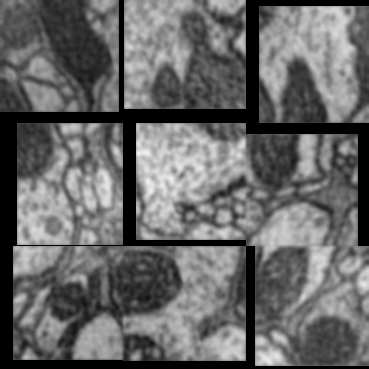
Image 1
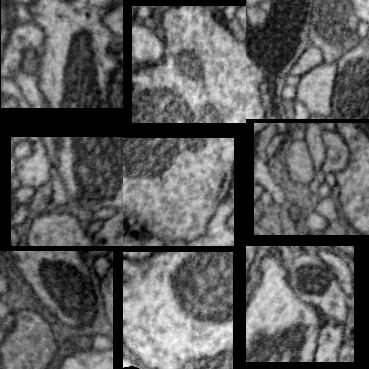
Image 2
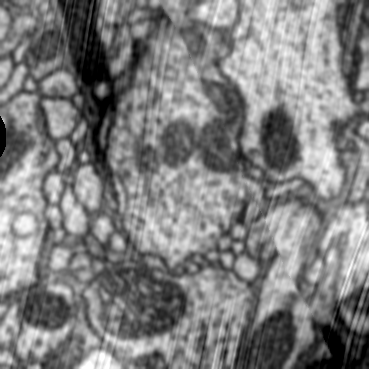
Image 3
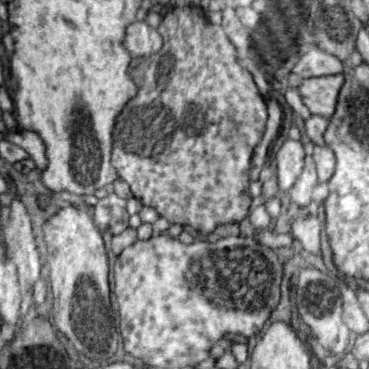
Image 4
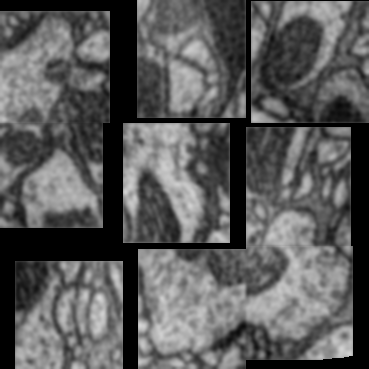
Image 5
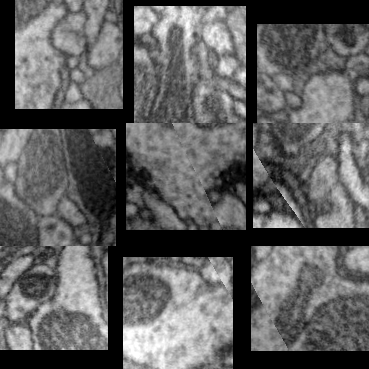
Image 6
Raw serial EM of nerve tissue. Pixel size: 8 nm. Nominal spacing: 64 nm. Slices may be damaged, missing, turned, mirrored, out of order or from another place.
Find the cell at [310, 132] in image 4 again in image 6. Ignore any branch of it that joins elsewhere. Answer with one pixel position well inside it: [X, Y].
[76, 0]

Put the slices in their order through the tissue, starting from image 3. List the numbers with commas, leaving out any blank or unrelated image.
3, 4, 1, 5, 2, 6

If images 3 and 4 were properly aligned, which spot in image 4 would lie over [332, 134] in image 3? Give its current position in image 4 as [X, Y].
[40, 156]

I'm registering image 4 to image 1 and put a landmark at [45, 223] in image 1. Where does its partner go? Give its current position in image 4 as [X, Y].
[358, 204]

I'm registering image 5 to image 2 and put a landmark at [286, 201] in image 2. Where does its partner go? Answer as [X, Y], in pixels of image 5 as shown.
[112, 360]

